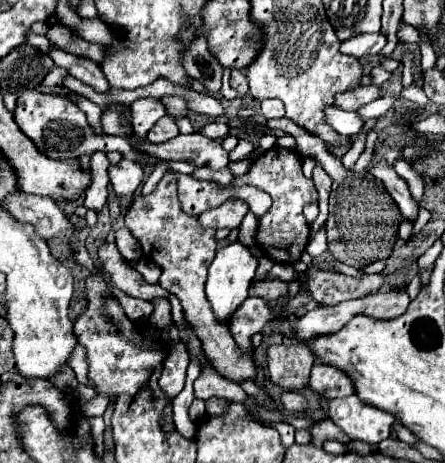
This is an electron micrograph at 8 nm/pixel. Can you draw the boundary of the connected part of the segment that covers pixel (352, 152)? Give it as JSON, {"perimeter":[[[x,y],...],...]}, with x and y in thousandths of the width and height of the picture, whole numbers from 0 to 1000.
{"perimeter":[[[834,255],[820,263],[816,281],[809,285],[802,302],[796,309],[791,309],[784,324],[769,339],[766,350],[771,352],[771,359],[778,365],[789,367],[798,356],[802,343],[816,330],[829,279],[834,279],[834,274],[838,274],[838,270],[843,270],[845,263],[847,255]]]}

